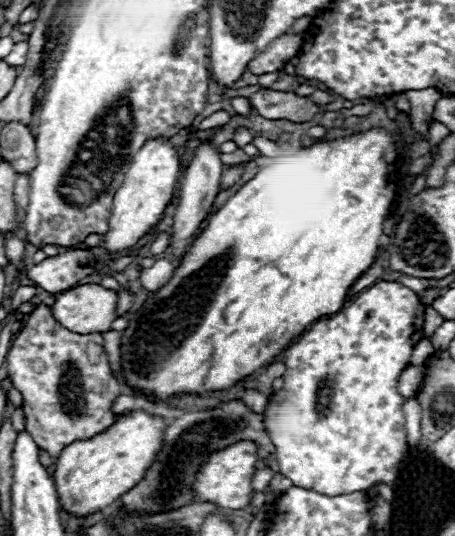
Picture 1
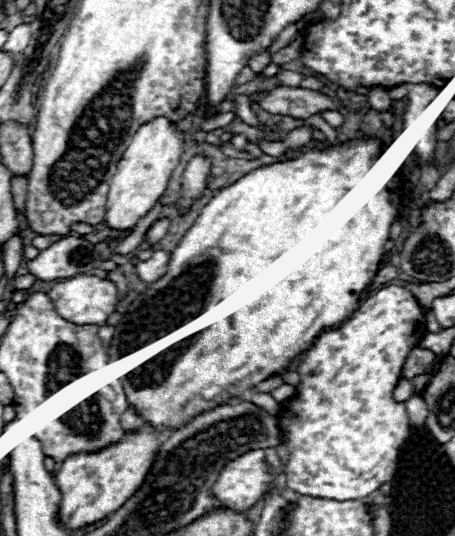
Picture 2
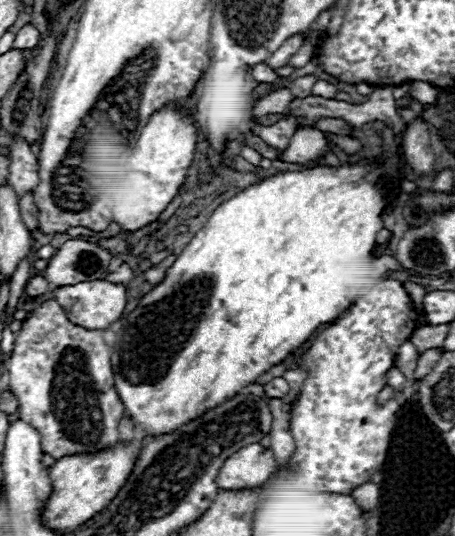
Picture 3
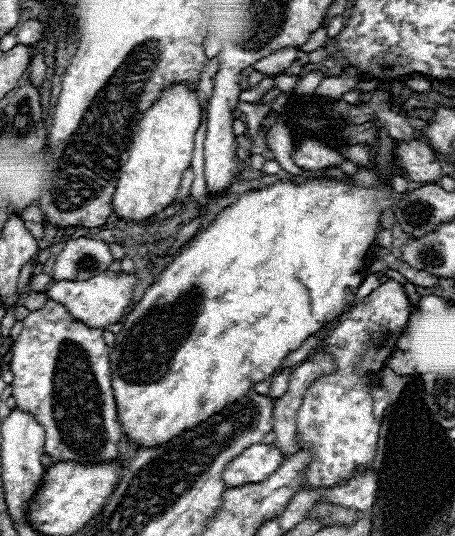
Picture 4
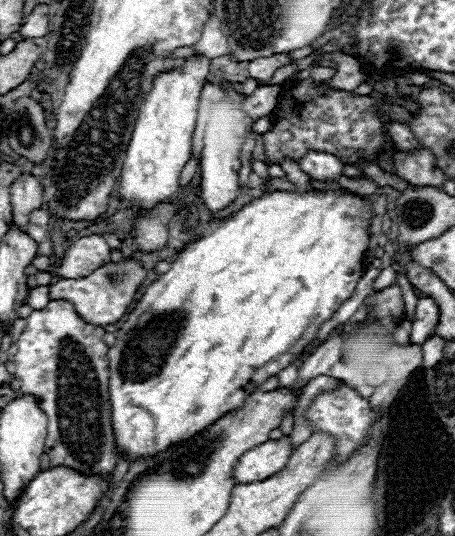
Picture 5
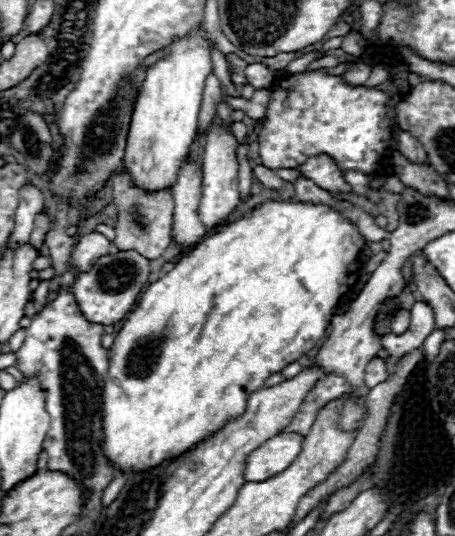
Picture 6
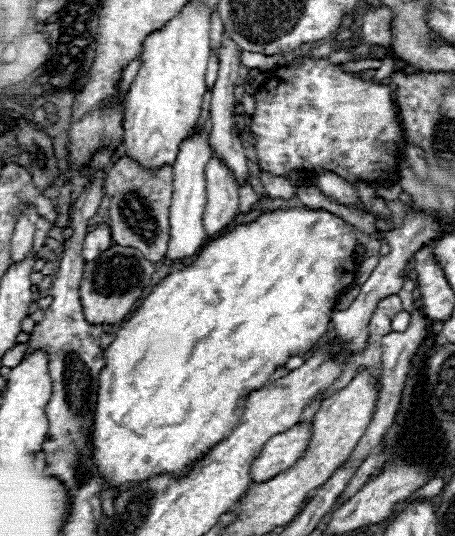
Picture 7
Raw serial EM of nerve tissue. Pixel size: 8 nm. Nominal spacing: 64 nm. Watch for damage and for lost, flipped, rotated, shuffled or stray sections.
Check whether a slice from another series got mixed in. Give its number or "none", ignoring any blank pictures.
none

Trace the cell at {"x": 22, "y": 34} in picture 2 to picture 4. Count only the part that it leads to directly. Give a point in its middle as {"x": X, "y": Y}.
{"x": 28, "y": 35}

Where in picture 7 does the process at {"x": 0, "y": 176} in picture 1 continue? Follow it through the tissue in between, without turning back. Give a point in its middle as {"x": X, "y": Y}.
{"x": 14, "y": 294}

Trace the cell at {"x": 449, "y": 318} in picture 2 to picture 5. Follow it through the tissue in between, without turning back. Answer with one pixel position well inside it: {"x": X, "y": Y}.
{"x": 428, "y": 314}

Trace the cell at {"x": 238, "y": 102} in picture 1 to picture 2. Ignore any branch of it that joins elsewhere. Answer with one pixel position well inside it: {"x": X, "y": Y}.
{"x": 243, "y": 108}

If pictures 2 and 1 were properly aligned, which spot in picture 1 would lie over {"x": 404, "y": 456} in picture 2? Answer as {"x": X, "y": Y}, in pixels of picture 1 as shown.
{"x": 398, "y": 449}

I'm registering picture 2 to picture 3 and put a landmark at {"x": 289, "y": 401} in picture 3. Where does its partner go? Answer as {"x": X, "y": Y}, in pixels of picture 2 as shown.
{"x": 295, "y": 408}

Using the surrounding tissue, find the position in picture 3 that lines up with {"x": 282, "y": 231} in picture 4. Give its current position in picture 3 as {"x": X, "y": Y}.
{"x": 282, "y": 231}

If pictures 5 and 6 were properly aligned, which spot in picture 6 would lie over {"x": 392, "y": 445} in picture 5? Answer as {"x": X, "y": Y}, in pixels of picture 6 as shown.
{"x": 392, "y": 445}

